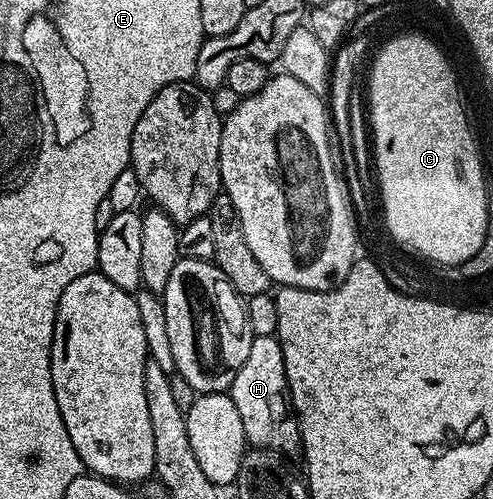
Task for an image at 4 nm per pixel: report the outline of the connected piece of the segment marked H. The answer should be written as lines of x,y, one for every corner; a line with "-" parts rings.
276,336
254,337
247,363
239,367
227,392
243,418
245,440
252,448
276,449
289,459
302,456
301,428
293,411
293,400
289,397
283,351

